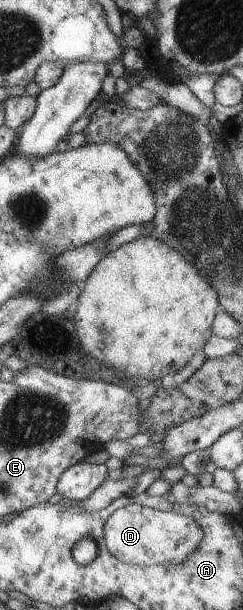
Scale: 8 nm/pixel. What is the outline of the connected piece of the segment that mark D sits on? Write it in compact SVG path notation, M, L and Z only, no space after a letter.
M140 504L118 508L102 525L108 551L120 561L136 566L176 566L182 564L203 540L197 521L189 515L163 512Z

